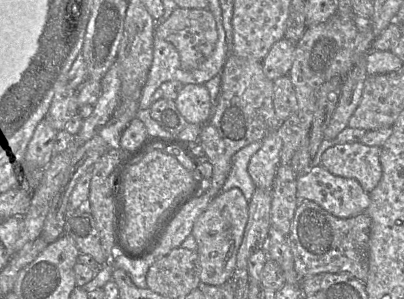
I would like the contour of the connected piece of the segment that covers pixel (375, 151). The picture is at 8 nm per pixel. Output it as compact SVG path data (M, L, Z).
M361 142L336 143L322 155L321 165L332 174L357 180L371 192L382 178L381 147Z

